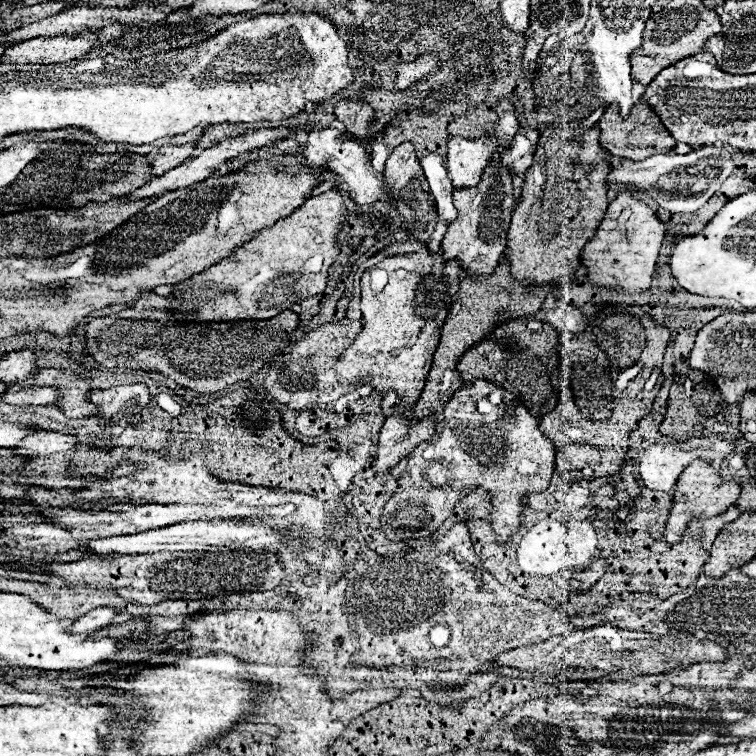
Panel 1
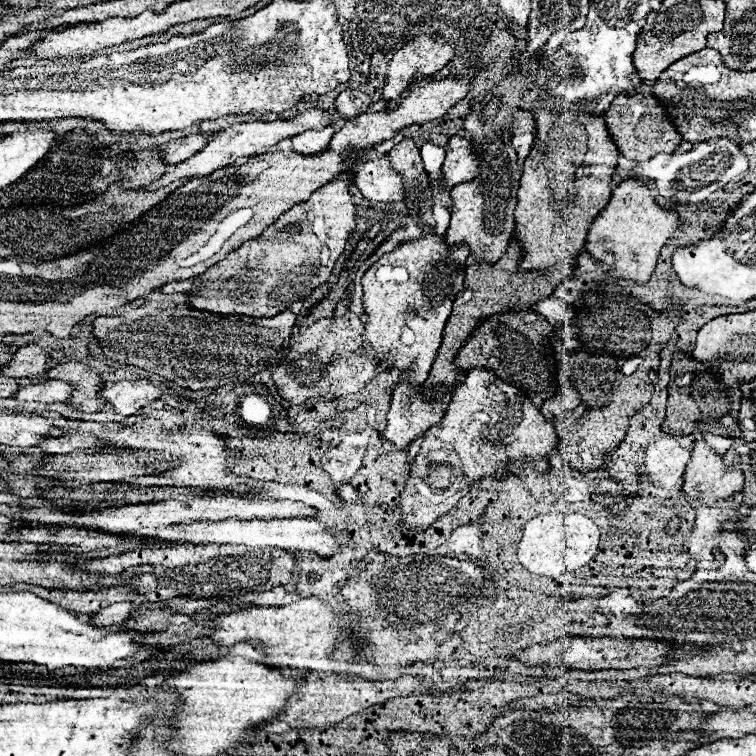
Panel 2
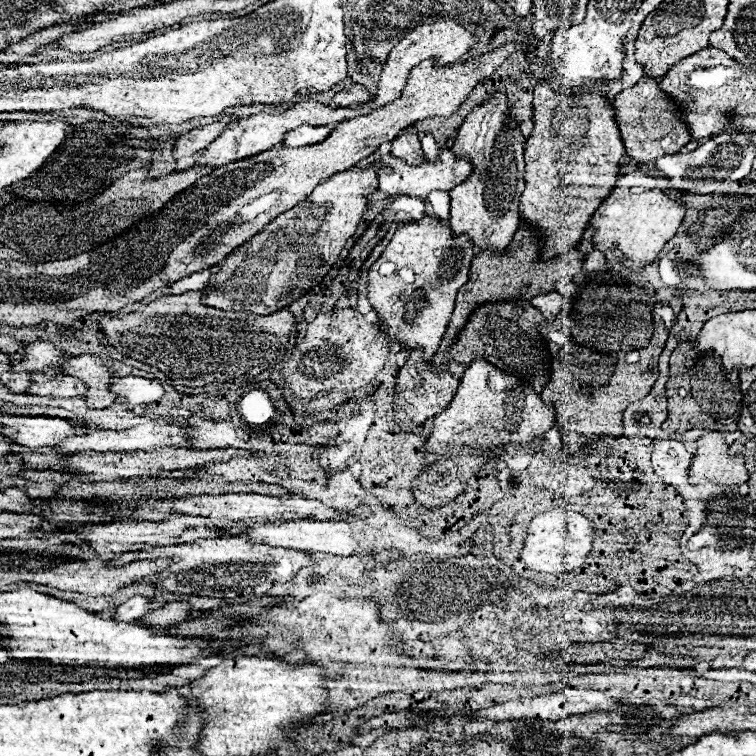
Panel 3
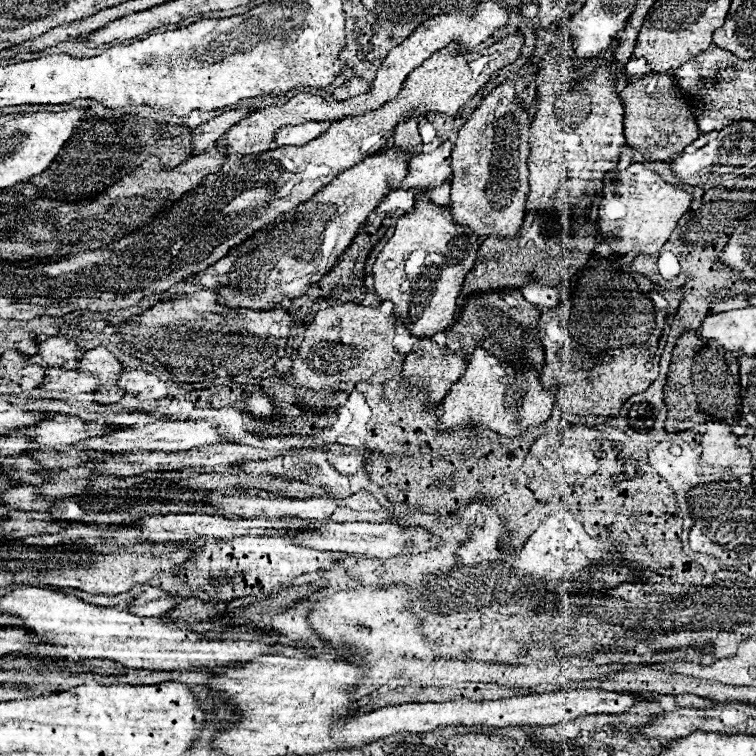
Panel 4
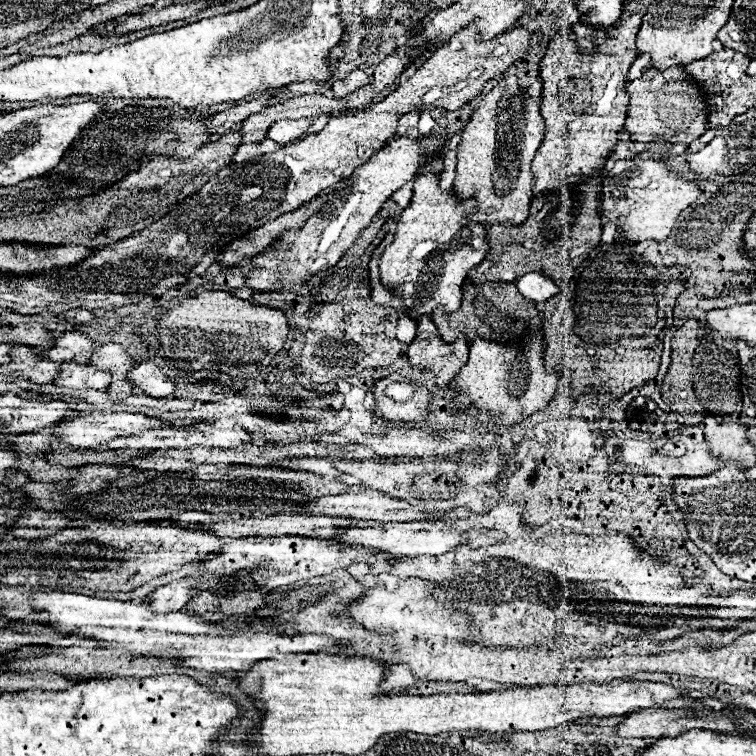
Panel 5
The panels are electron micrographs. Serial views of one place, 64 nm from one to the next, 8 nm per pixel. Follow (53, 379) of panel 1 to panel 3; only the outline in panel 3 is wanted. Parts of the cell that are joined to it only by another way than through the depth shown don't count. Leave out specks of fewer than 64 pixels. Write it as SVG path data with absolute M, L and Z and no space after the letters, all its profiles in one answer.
M84 354L64 362L62 374L76 376L88 384L88 392L84 394L88 408L108 408L117 398L109 389L112 370L98 354Z

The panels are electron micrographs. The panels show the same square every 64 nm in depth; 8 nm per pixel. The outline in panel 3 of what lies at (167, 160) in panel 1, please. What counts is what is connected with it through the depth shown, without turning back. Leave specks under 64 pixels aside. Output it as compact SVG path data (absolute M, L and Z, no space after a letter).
M224 116L218 122L212 122L208 126L202 128L194 128L186 134L182 134L176 140L176 152L174 158L184 158L184 156L196 156L198 152L202 152L210 142L214 142L214 138L218 138L218 134L222 134L222 130L232 122L234 116Z

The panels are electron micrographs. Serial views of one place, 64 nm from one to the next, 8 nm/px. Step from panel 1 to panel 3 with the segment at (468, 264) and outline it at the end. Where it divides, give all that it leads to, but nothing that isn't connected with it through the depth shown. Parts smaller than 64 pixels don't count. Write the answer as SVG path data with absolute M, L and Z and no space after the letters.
M504 90L484 102L482 108L470 112L454 140L454 154L458 160L472 164L472 174L462 184L450 190L450 226L454 234L470 234L474 246L480 250L502 250L508 246L520 226L518 198L524 190L524 134L518 122L508 114L508 96Z

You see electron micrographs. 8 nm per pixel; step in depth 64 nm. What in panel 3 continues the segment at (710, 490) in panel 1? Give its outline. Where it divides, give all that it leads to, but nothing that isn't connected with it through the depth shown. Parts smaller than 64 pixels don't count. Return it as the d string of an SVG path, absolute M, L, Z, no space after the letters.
M709 431L697 441L697 451L690 466L689 482L693 485L712 482L724 491L739 486L749 478L744 457L730 454L724 433Z

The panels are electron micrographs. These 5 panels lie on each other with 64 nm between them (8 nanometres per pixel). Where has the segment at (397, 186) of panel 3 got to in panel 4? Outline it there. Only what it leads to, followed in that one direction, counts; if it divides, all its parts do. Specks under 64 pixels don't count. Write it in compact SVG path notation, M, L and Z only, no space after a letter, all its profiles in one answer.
M450 142L440 144L436 150L428 154L418 154L412 158L408 166L408 176L398 184L398 188L412 188L414 192L418 188L436 188L444 180L452 178L450 170Z

